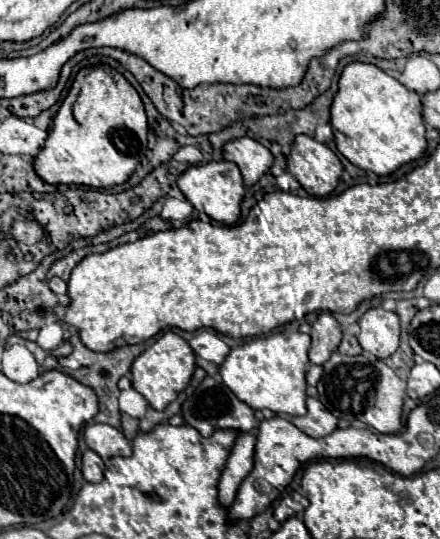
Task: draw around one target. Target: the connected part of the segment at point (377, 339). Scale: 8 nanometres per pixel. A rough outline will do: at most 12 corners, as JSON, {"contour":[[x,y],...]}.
{"contour":[[370,308],[358,320],[362,350],[384,360],[396,352],[396,312]]}

